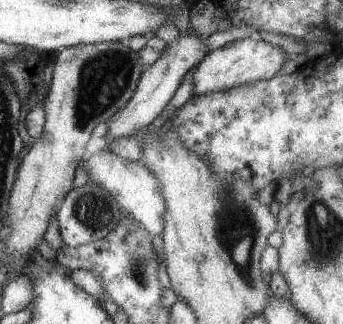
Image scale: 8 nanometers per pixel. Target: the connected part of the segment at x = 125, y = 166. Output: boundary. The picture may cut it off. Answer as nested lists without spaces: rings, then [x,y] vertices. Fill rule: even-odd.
[[[110,150],[97,151],[93,155],[85,155],[83,167],[90,176],[91,182],[99,185],[121,207],[129,213],[147,231],[151,237],[162,235],[165,201],[158,180],[153,173],[139,162],[131,162],[123,156],[117,156]]]

